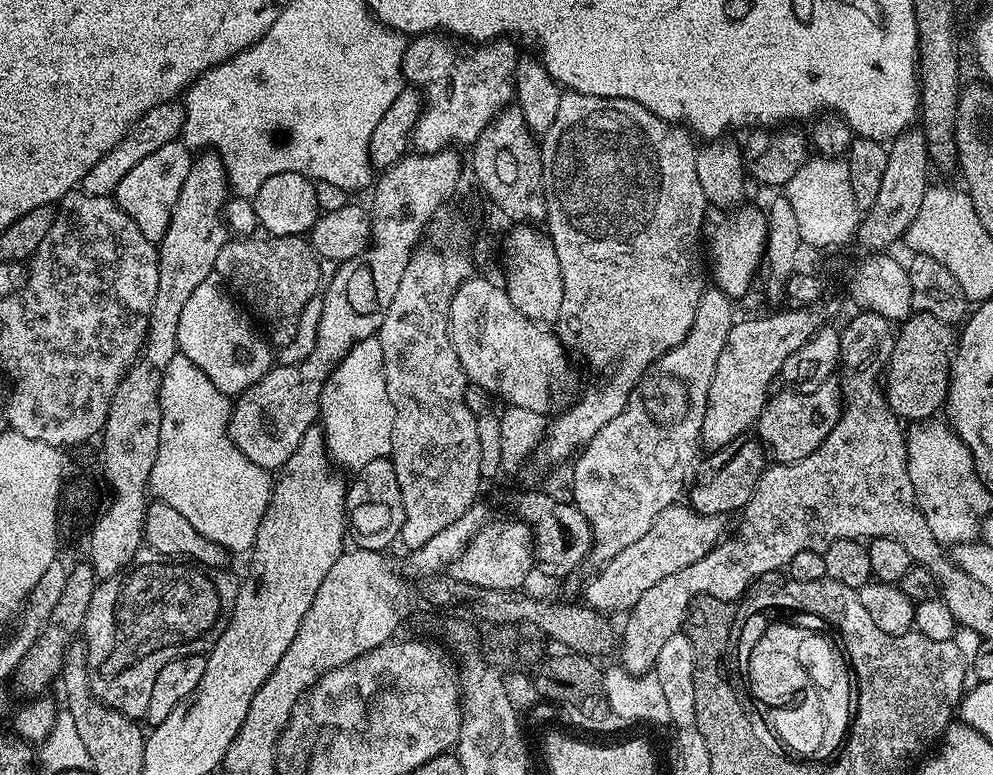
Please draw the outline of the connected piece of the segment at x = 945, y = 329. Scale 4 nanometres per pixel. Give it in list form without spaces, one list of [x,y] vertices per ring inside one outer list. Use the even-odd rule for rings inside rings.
[[[916,312],[894,337],[893,354],[886,363],[888,381],[884,380],[882,384],[888,407],[904,422],[919,422],[935,417],[948,395],[948,377],[957,341],[953,325],[925,312]]]

